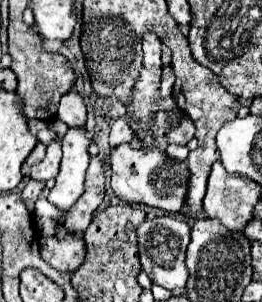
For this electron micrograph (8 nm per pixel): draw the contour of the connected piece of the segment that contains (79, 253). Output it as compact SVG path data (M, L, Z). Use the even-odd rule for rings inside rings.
M75 235L65 237L45 237L41 239L41 257L57 271L73 273L85 257L83 239Z

